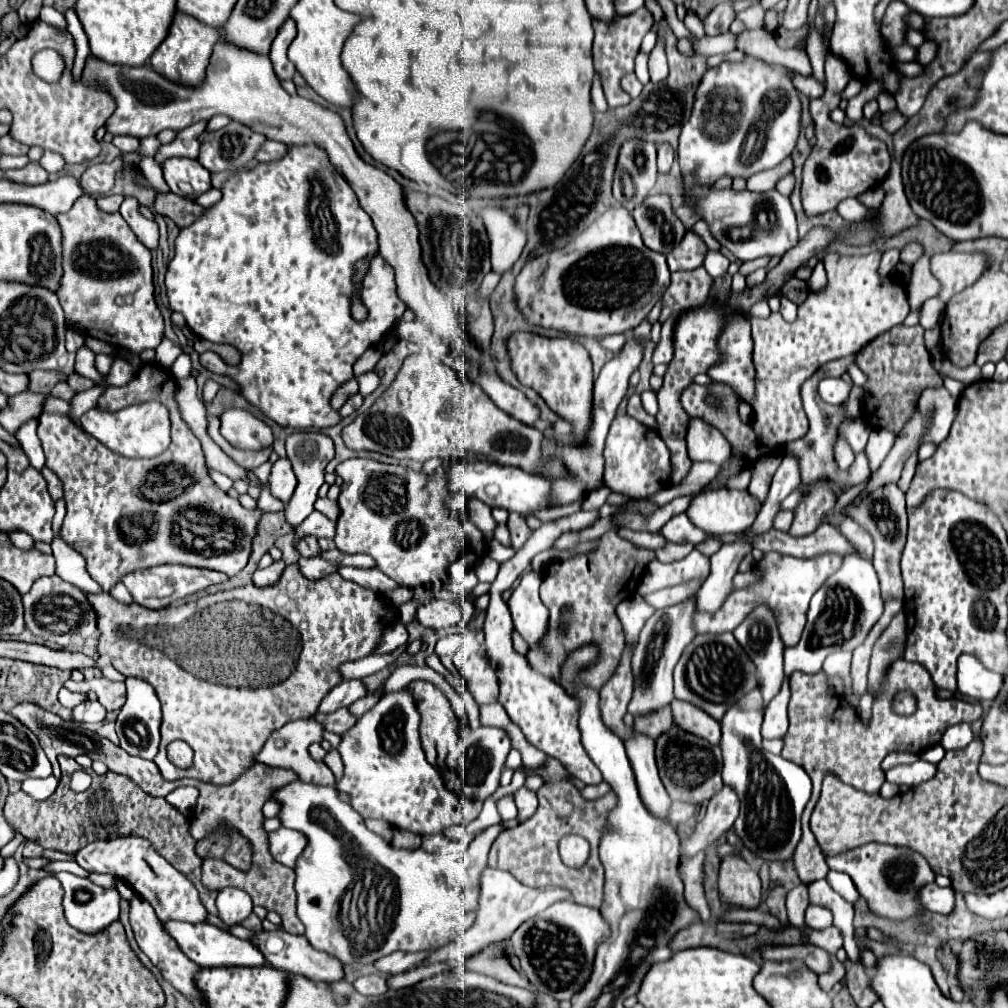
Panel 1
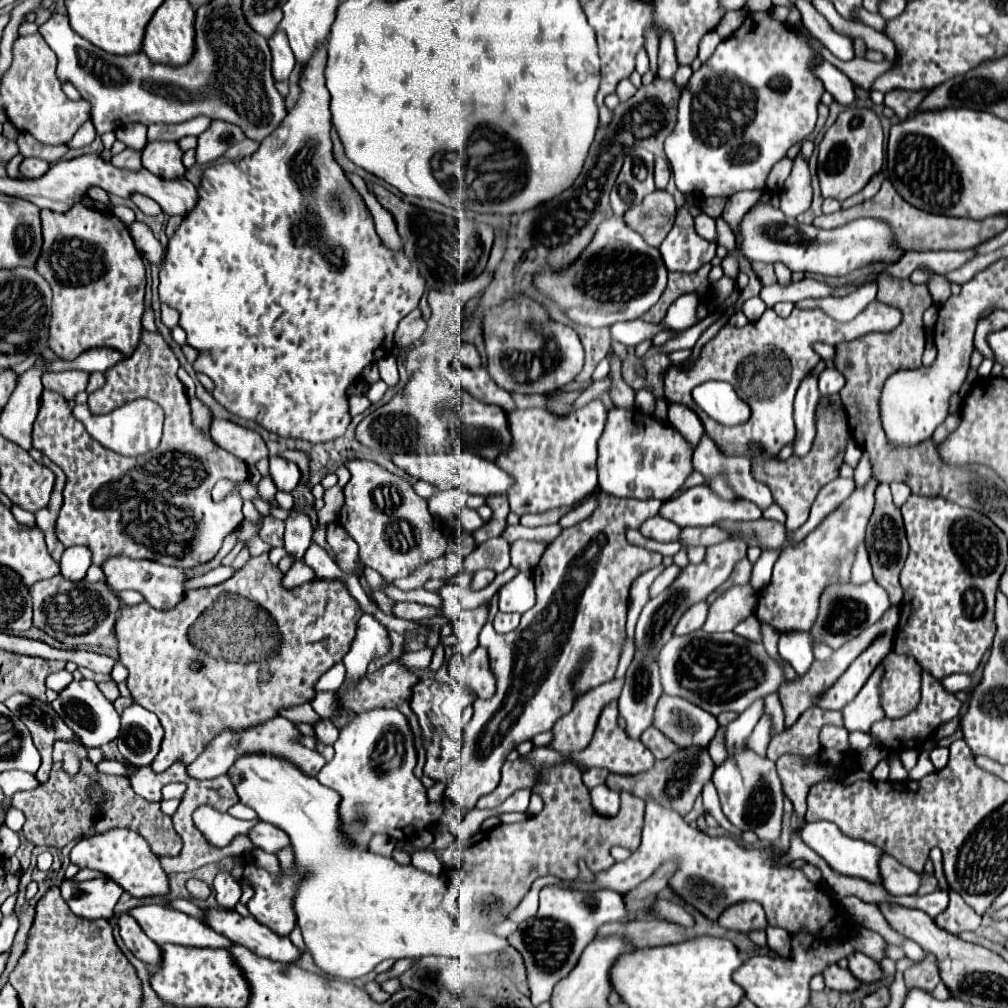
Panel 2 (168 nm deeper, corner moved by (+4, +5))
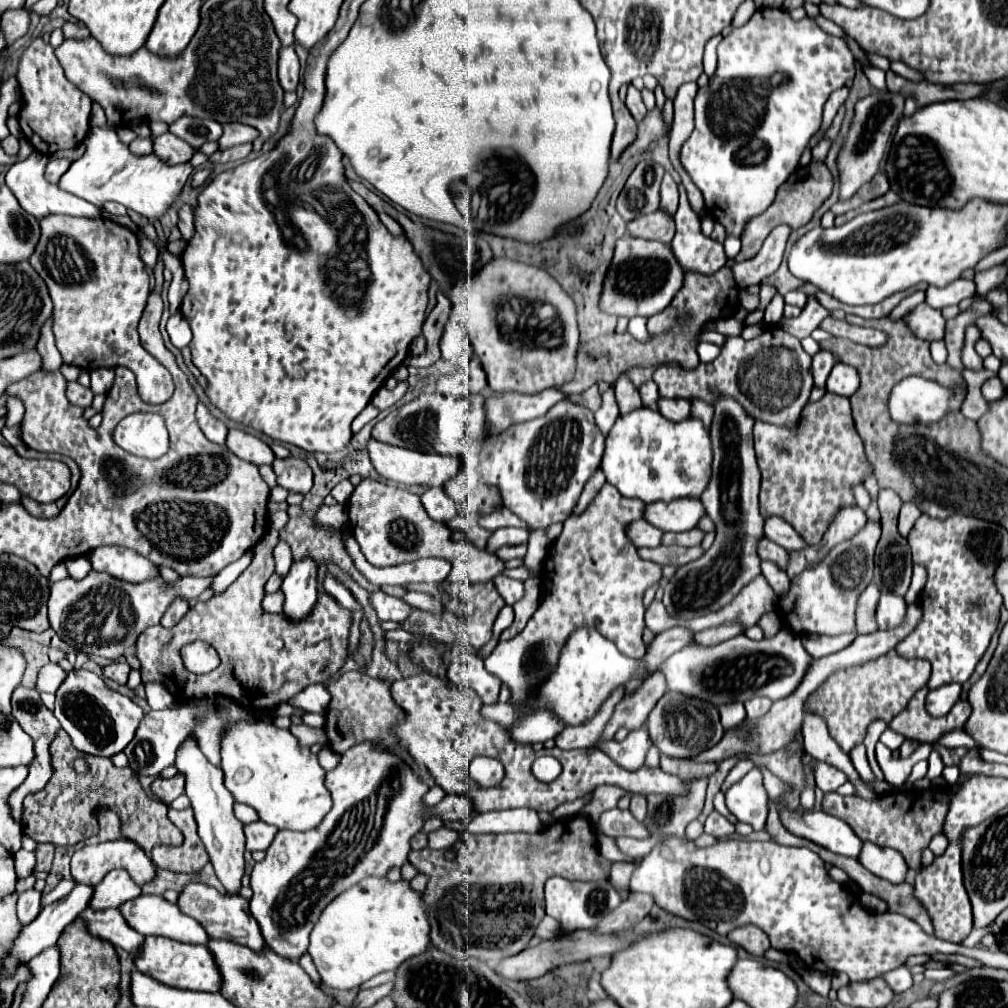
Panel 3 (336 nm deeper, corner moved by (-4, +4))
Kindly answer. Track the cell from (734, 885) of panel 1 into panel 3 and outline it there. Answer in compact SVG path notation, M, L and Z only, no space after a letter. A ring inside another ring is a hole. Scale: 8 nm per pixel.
M757 926L737 928L737 930L733 930L727 938L729 938L735 946L745 948L745 950L747 950L749 954L753 954L753 956L763 956L763 954L771 948L767 936L763 936L763 932L761 932Z

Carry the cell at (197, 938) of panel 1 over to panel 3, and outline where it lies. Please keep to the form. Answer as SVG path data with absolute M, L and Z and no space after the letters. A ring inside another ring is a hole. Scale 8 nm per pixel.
M141 894L135 900L129 900L127 904L121 904L119 912L127 920L127 924L133 930L141 932L143 936L167 936L167 938L173 938L173 940L179 940L179 942L189 942L189 944L207 944L207 940L209 940L205 930L193 918L183 914L177 908L177 904L167 902L163 896L151 896L151 894L143 896Z

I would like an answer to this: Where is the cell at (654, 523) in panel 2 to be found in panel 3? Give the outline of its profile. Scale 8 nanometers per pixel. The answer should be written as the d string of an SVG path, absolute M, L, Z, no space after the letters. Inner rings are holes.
M645 520L627 524L627 538L635 544L635 548L641 548L641 546L655 548L661 544L661 536L663 536L663 532Z

